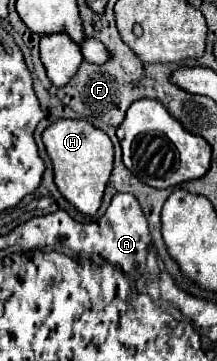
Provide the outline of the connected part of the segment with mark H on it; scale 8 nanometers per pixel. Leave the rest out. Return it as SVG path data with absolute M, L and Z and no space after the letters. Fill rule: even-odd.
M55 120L43 132L43 144L53 164L59 194L83 216L93 216L101 206L105 184L113 170L113 144L105 132L85 120Z

